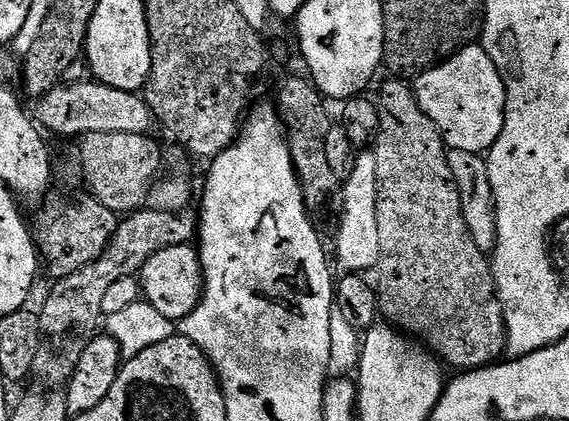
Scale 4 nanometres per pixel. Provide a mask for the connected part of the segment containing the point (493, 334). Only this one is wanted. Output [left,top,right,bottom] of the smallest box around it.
[374,79,508,371]

